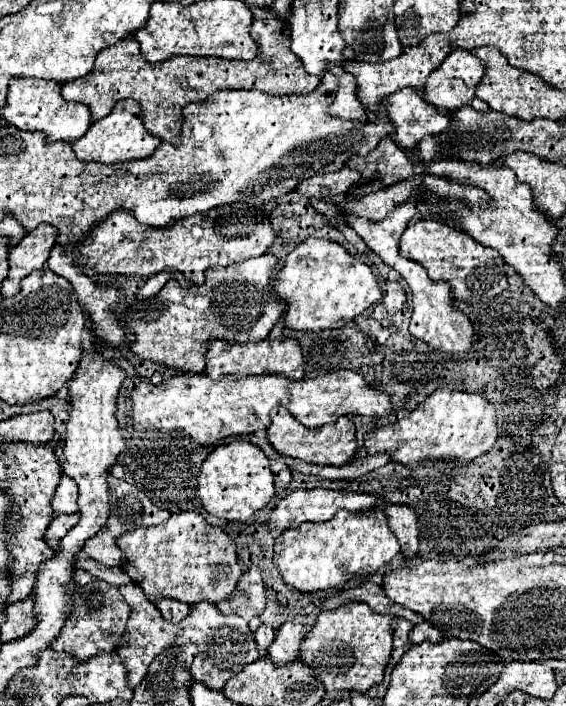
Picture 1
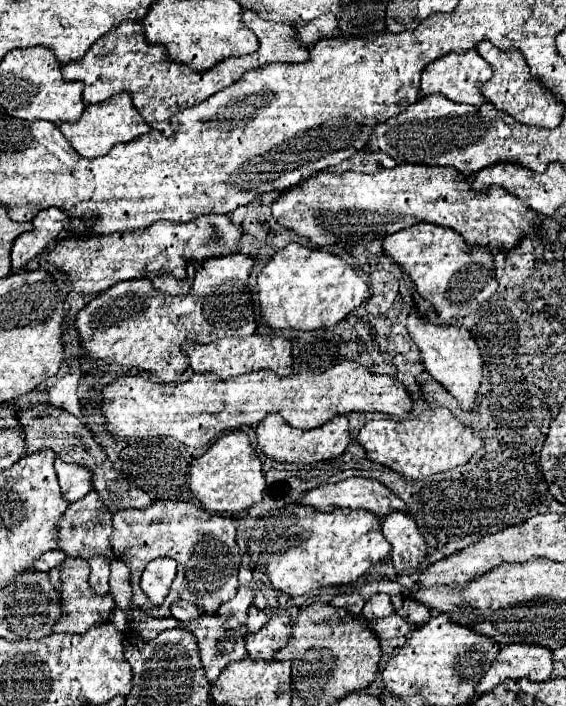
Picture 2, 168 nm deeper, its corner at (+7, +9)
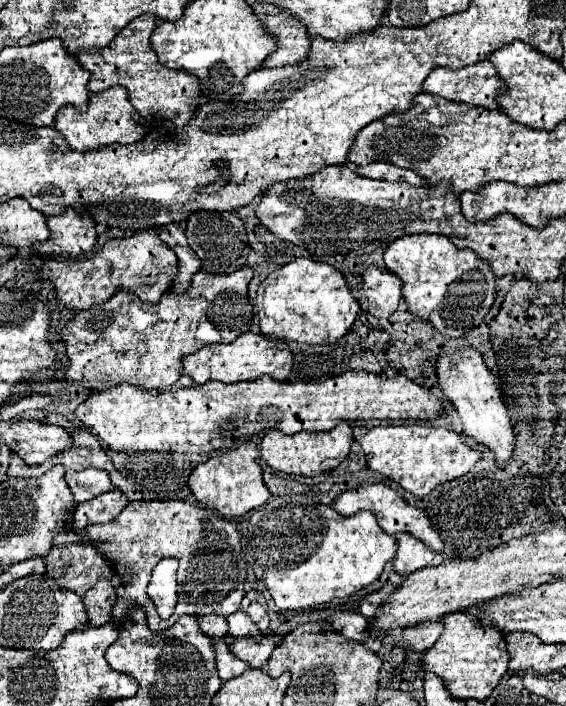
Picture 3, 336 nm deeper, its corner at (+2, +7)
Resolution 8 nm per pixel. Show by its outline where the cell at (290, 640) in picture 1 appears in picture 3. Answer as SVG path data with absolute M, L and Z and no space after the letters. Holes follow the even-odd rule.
M264 636L262 642L256 642L252 638L236 638L230 642L228 648L232 648L232 654L236 658L248 662L250 668L262 668L268 662L272 650L276 648L276 638Z

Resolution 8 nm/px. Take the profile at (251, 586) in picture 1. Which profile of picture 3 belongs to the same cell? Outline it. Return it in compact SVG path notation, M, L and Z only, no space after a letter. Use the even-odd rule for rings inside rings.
M242 610L230 614L226 620L230 624L230 636L234 636L234 638L240 638L240 636L262 636L262 632L256 628L256 624L252 624L252 620Z

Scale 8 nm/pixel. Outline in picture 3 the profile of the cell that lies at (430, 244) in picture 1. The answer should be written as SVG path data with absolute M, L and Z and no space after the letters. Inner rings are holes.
M402 236L386 248L384 262L392 274L400 276L408 310L450 338L462 338L472 328L480 326L494 302L496 276L492 274L490 264L472 250L458 250L446 236Z

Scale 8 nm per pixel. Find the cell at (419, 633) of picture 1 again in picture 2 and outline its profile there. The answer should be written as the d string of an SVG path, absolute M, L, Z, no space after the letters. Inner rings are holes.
M393 614L389 618L373 622L371 628L377 632L379 638L397 638L397 636L411 634L417 626L411 626L405 618L399 618L399 614Z

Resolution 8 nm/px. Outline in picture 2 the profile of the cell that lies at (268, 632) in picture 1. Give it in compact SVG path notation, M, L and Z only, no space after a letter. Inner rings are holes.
M251 606L251 608L249 608L249 620L247 620L247 626L245 626L247 632L257 632L265 622L267 622L265 612L261 612L259 608Z

